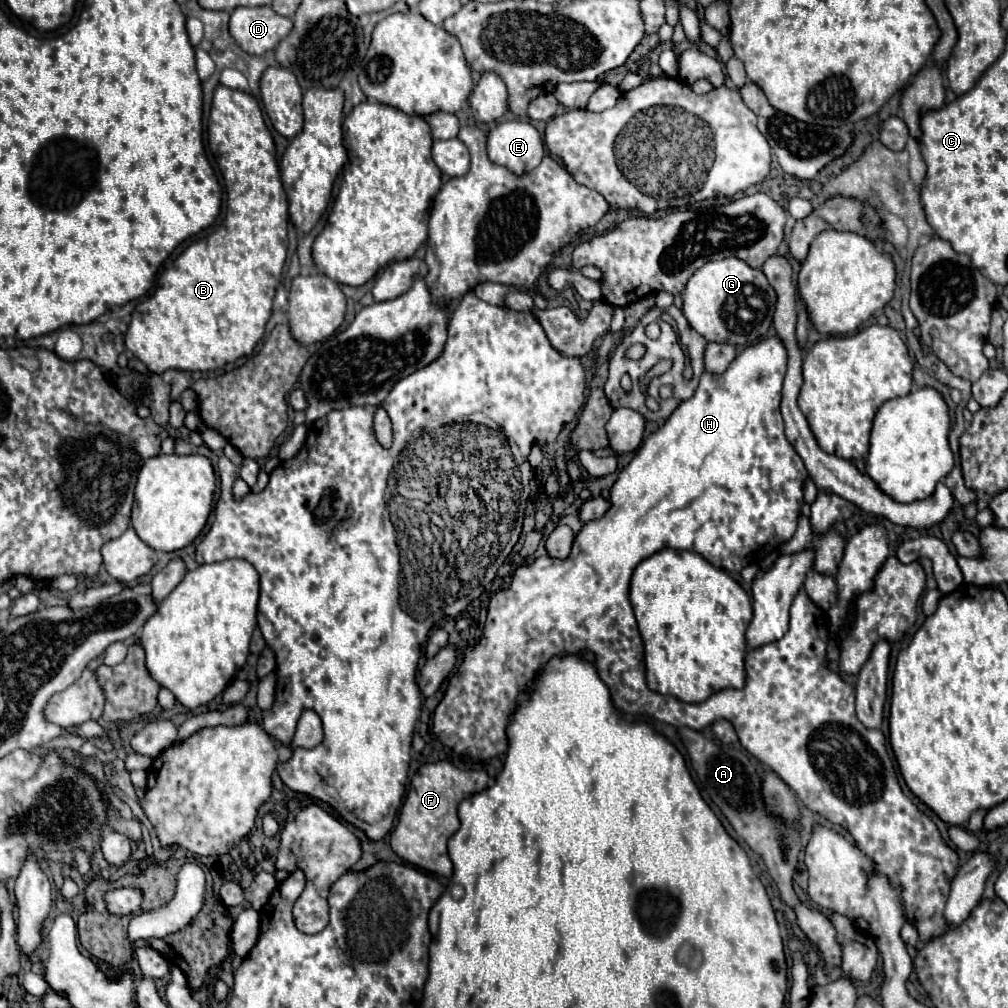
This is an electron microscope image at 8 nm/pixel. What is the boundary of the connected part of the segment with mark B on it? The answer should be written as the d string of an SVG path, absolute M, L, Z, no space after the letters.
M219 85L215 89L215 95L213 95L213 107L211 107L211 117L209 117L207 131L209 131L209 149L213 151L213 155L217 159L217 165L219 165L219 169L223 173L225 187L227 187L227 215L225 215L225 225L222 224L221 227L209 236L191 244L177 258L175 265L171 269L165 269L161 273L159 285L157 285L155 293L147 301L143 301L143 303L139 303L135 307L133 319L131 319L129 329L125 333L125 347L135 357L139 357L149 367L149 371L153 371L157 375L161 375L167 369L181 369L181 371L213 371L213 369L223 369L227 363L235 363L239 357L249 355L255 349L257 341L265 333L265 325L267 325L267 321L271 317L273 295L275 295L275 289L277 289L277 285L281 281L281 271L283 271L283 265L285 265L285 255L287 255L287 195L280 177L273 137L271 137L271 133L269 133L269 129L267 129L267 125L263 121L263 113L259 109L257 99L251 93L235 91L235 89L229 89L225 85Z

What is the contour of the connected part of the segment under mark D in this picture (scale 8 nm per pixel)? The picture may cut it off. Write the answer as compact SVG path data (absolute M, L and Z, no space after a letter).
M237 7L229 19L229 33L235 43L251 53L261 55L277 47L289 35L293 21L277 15L271 7Z

